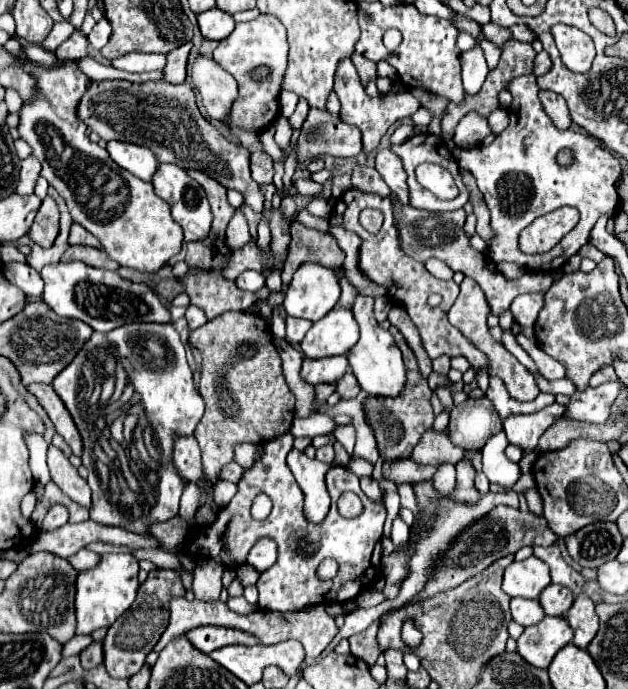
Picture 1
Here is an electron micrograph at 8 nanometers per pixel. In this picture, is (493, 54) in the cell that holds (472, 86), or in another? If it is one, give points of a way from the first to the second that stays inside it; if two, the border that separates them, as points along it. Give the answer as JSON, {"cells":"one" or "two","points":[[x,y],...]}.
{"cells":"two","points":[[479,44],[480,47],[484,50],[489,70]]}

